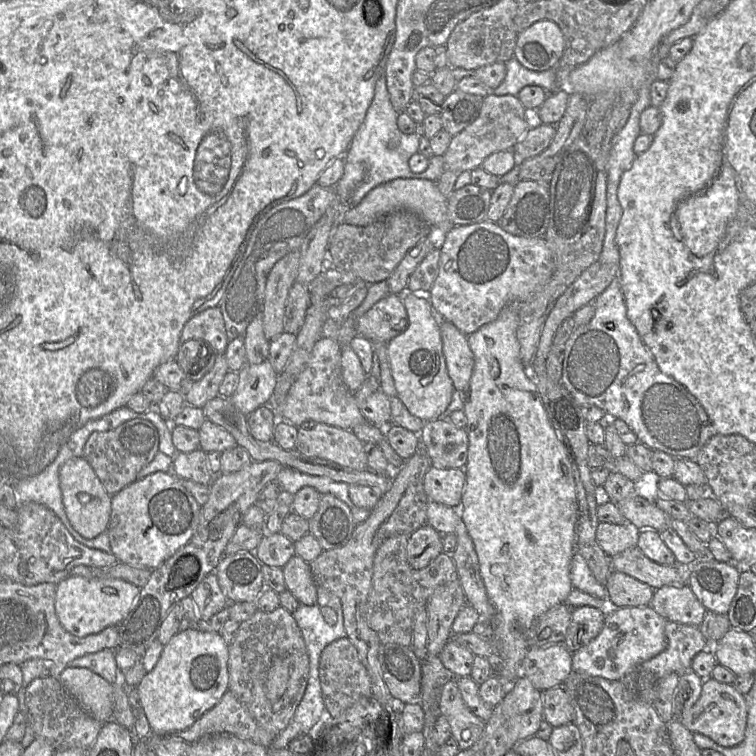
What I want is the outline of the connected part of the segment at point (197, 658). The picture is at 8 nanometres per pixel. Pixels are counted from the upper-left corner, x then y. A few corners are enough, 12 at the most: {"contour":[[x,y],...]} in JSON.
{"contour":[[217,632],[170,639],[136,686],[153,735],[185,730],[228,691]]}

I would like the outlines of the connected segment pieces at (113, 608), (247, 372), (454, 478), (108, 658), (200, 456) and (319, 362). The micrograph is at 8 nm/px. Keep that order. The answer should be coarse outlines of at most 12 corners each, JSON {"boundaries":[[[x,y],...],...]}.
{"boundaries":[[[69,576],[56,585],[63,628],[82,638],[116,626],[140,589]],[[246,364],[229,399],[249,416],[270,403],[278,374]],[[431,464],[424,477],[430,501],[459,510],[463,468]],[[115,650],[76,658],[68,667],[87,668],[112,685],[126,685]],[[177,453],[172,471],[182,480],[210,485],[208,453]],[[320,338],[279,407],[352,430],[367,420],[342,376],[342,346]]]}

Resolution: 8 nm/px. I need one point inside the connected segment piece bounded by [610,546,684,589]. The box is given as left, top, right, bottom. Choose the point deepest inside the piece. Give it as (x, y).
(632, 561)

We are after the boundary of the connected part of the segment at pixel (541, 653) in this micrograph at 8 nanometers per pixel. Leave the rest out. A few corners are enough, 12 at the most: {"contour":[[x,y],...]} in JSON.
{"contour":[[564,644],[530,647],[520,668],[539,691],[572,672]]}

